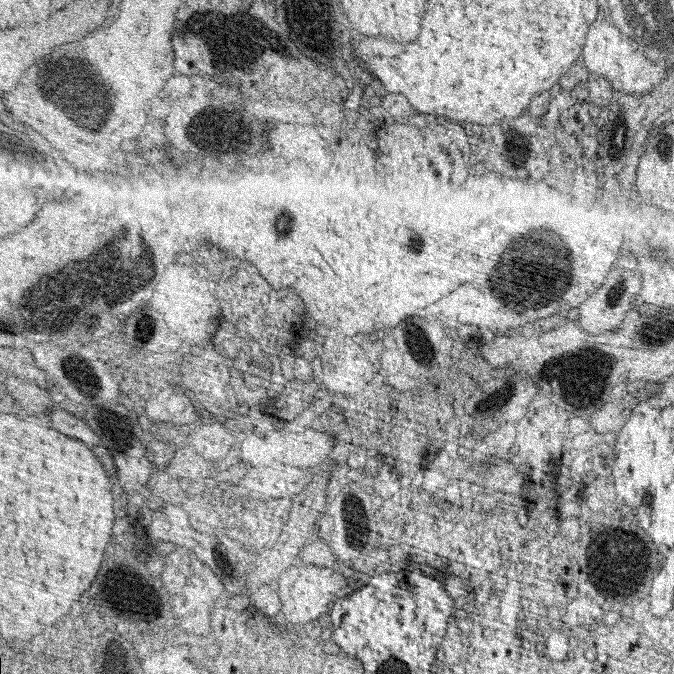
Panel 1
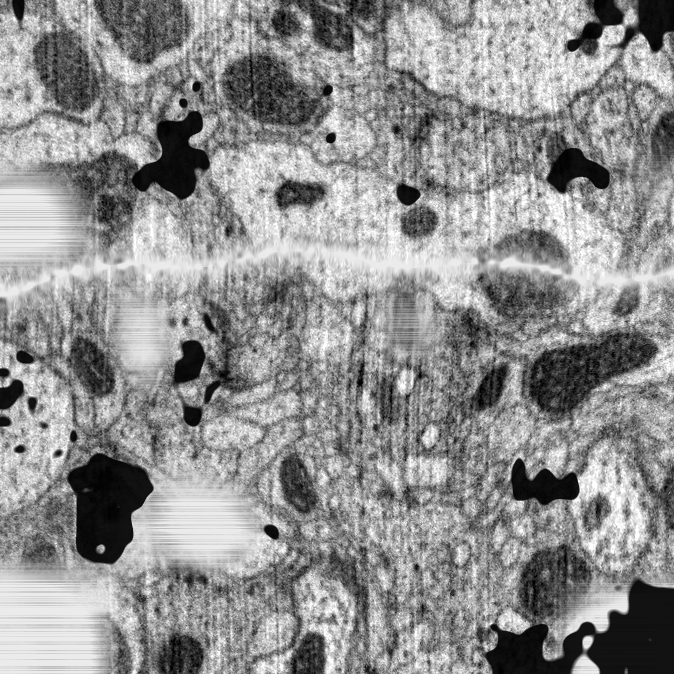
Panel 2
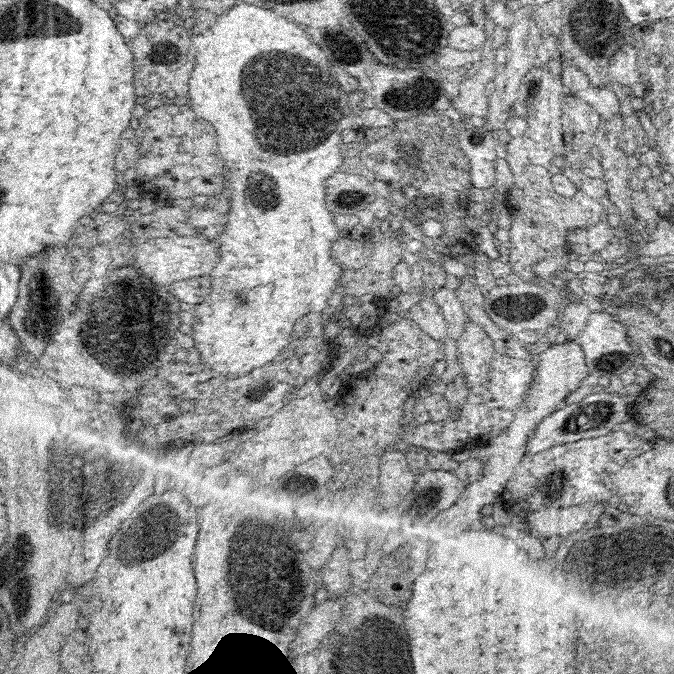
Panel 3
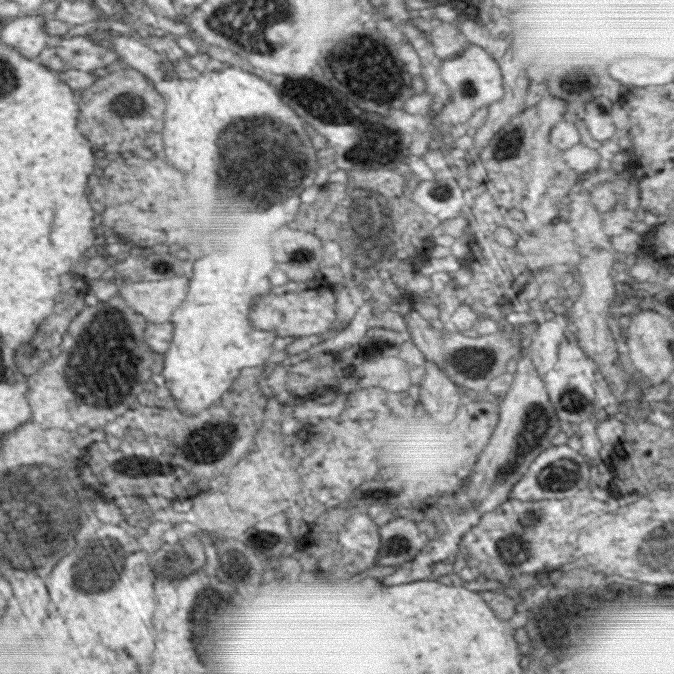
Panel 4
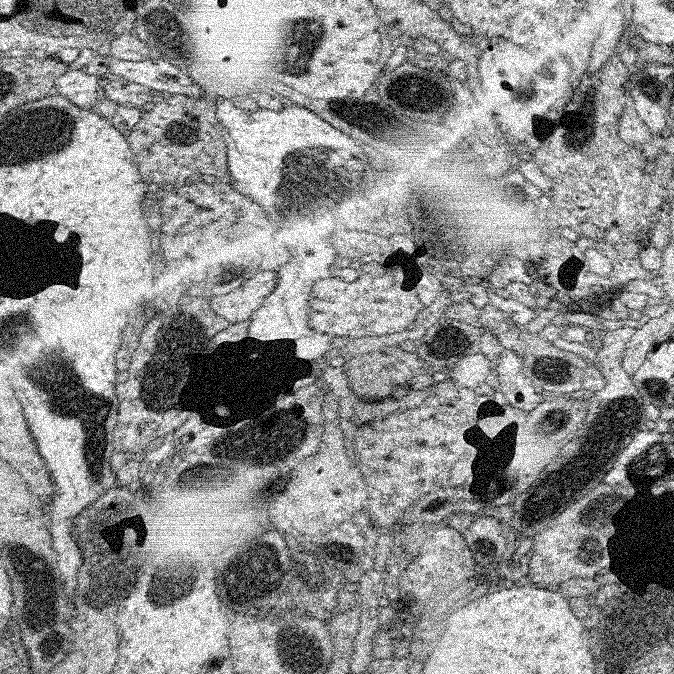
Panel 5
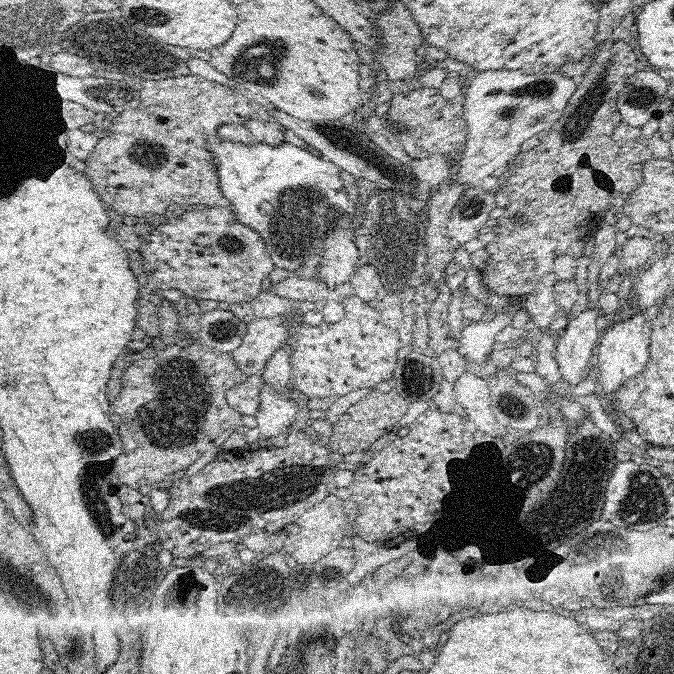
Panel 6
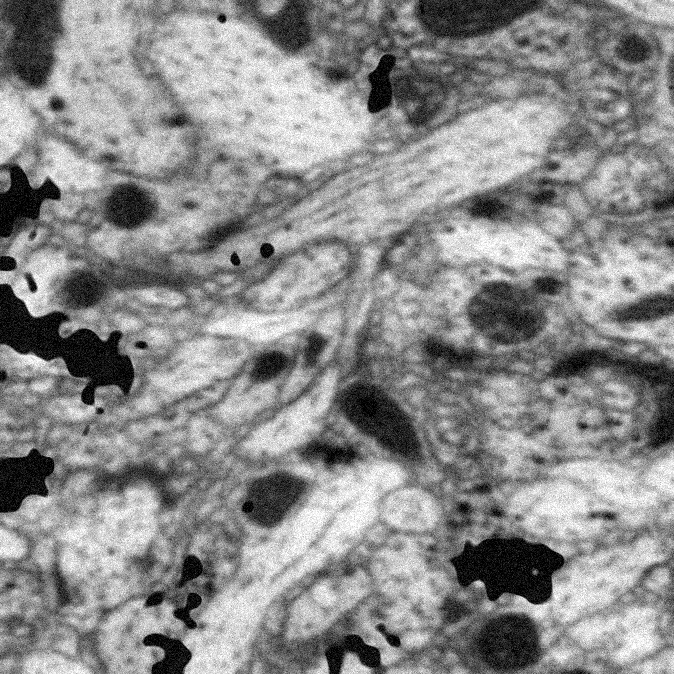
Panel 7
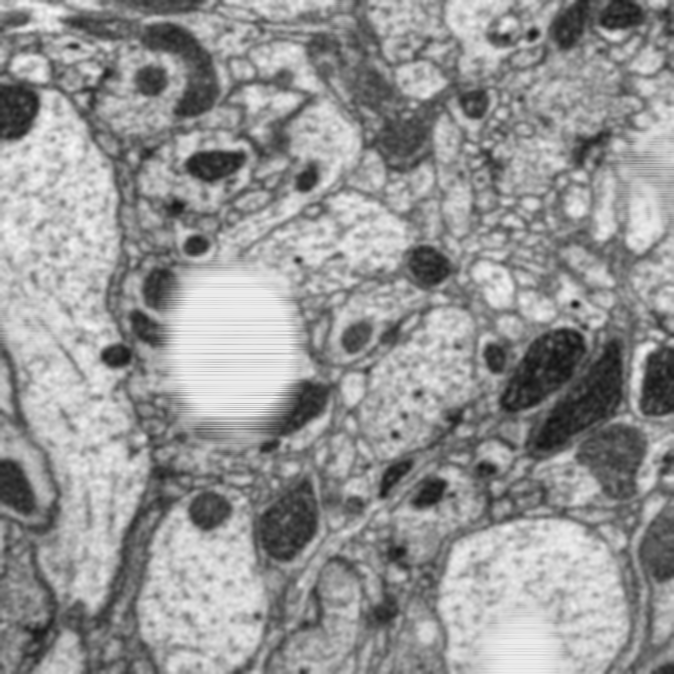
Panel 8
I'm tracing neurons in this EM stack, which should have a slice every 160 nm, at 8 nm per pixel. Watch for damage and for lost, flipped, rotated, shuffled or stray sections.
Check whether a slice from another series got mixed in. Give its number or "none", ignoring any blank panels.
7

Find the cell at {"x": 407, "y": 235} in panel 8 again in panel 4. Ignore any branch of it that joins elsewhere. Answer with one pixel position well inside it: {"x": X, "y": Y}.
{"x": 301, "y": 309}

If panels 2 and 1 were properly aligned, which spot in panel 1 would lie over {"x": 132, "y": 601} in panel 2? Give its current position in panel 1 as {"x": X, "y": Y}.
{"x": 217, "y": 665}

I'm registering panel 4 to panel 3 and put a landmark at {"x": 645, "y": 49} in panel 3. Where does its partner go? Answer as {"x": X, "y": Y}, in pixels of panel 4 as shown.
{"x": 624, "y": 117}

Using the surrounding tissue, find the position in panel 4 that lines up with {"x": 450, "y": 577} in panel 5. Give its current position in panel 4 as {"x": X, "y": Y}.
{"x": 368, "y": 557}

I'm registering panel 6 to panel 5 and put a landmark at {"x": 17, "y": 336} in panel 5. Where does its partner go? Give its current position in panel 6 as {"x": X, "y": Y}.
{"x": 3, "y": 367}

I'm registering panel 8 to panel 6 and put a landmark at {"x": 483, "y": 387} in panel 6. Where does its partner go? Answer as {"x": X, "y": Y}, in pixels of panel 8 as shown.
{"x": 502, "y": 284}

